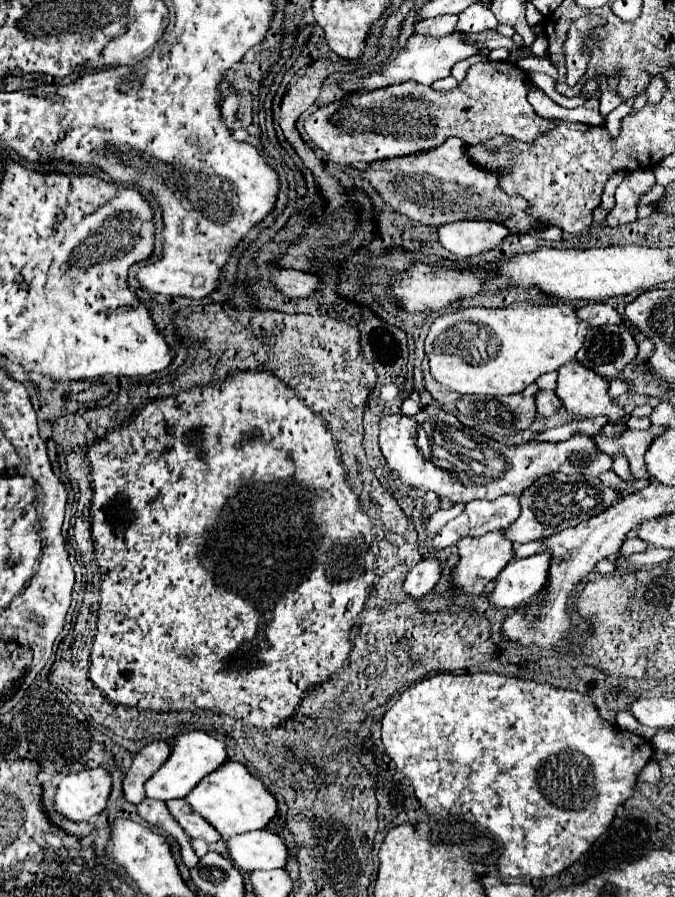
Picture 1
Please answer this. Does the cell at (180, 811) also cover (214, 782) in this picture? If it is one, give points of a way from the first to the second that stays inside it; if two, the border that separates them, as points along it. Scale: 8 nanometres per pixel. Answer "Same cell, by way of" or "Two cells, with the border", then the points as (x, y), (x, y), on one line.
Two cells, with the border (184, 799), (191, 806), (191, 809), (195, 811), (195, 813), (198, 813), (201, 817), (204, 817), (221, 834), (222, 839)

